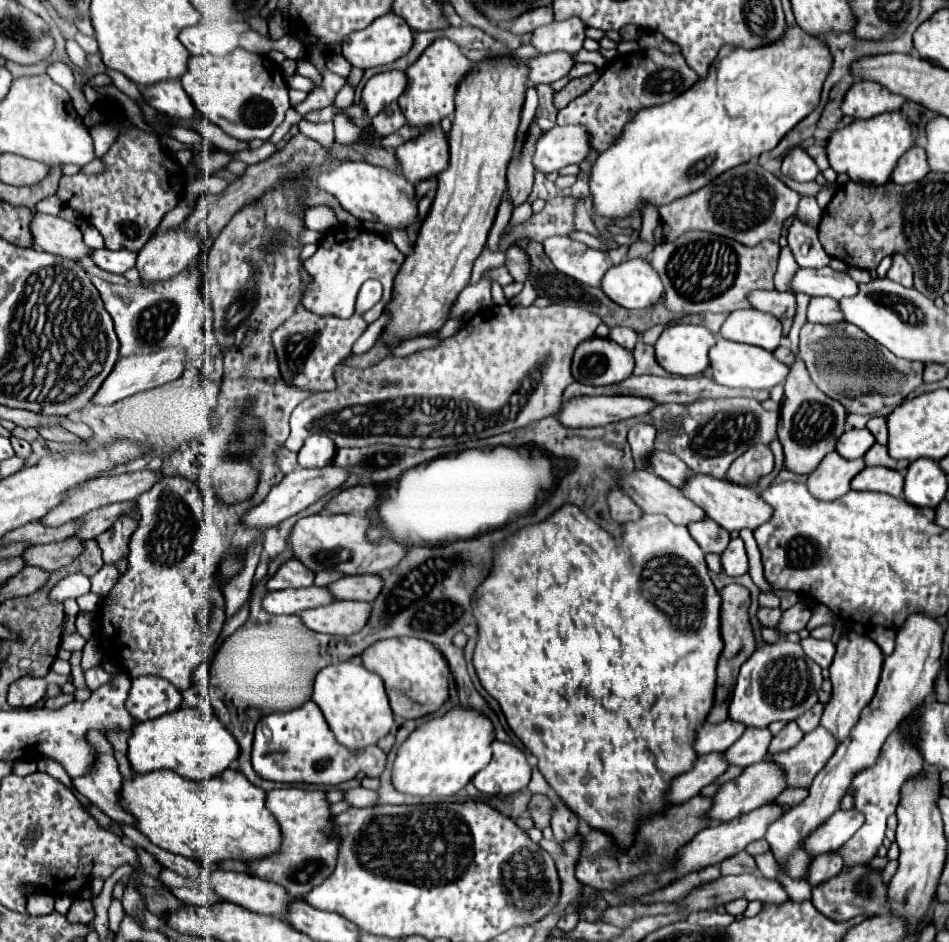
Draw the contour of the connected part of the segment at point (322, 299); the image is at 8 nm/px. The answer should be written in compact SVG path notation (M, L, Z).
M339 225L337 229L331 229L325 233L323 241L319 243L317 253L303 263L305 271L311 277L311 281L303 293L303 307L307 307L311 313L347 319L355 313L355 299L357 299L359 287L367 279L377 279L383 285L383 297L375 307L371 307L367 313L363 313L363 319L367 323L373 323L375 319L379 319L379 315L383 313L383 307L391 299L393 277L397 275L403 261L405 261L405 255L391 241L383 239L381 235Z

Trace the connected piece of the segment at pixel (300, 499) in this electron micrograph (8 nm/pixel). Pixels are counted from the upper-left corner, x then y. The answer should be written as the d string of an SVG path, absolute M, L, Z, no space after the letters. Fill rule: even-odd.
M333 463L327 465L327 467L323 467L323 469L303 469L303 467L297 467L293 473L285 475L283 481L271 489L271 493L265 497L265 501L261 505L253 507L241 519L241 523L245 527L259 527L259 529L273 527L273 525L281 523L283 519L287 519L287 517L291 517L291 515L307 509L309 505L313 505L315 501L319 501L329 491L341 487L347 481L347 477L349 477L349 471L347 469L341 469L341 467L333 465Z

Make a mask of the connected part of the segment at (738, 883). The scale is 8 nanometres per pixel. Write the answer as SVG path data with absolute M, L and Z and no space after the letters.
M735 875L735 877L719 877L717 881L695 889L683 901L679 901L681 909L689 915L695 911L705 911L711 907L723 907L735 899L761 901L765 905L785 903L789 895L785 887L775 879L765 879L763 875Z

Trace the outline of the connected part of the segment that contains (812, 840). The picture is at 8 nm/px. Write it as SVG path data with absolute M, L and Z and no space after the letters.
M857 809L835 811L827 823L823 823L817 831L813 831L807 837L803 847L809 853L813 853L813 857L817 857L819 853L837 851L845 841L849 841L855 835L855 831L863 825L863 821L865 817Z

